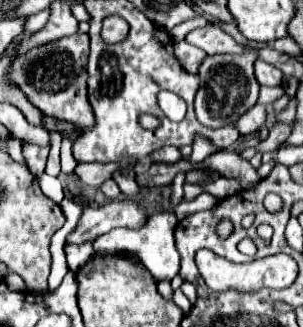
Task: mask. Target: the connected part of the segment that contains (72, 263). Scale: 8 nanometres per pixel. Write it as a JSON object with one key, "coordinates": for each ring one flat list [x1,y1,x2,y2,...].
{"coordinates":[[92,241,88,243,82,243,82,245,66,245,64,247,66,251,66,259,68,259,68,267,72,271,78,271,92,255,94,255,94,249,92,249]]}

